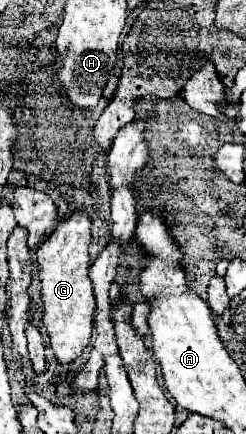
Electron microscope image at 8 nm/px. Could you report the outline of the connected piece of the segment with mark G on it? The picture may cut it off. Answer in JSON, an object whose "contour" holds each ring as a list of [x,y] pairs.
{"contour":[[[75,210],[67,220],[59,222],[49,238],[37,250],[39,278],[41,278],[41,296],[45,304],[43,324],[51,338],[51,346],[61,364],[77,360],[89,344],[93,312],[95,312],[95,296],[93,286],[89,282],[89,248],[91,242],[91,220],[87,212]]]}

